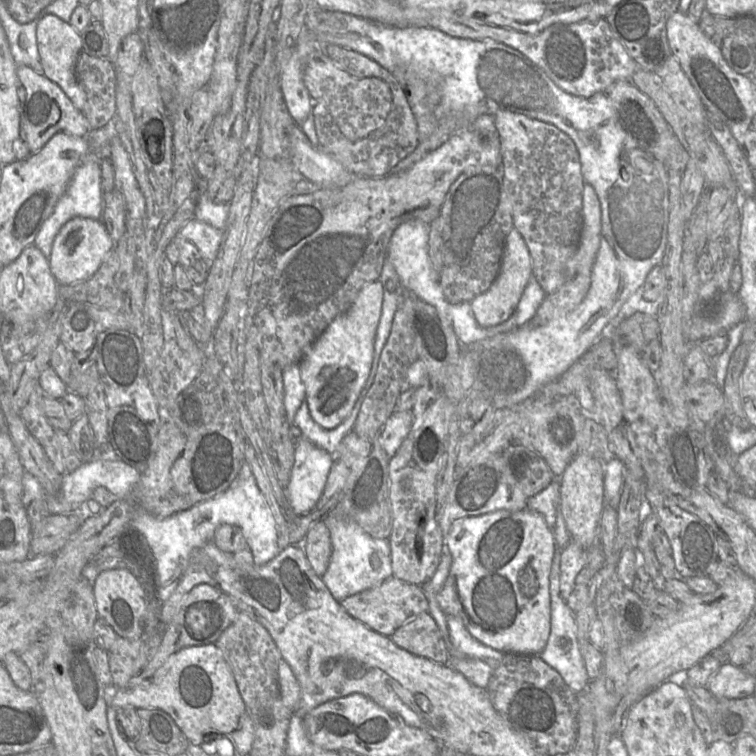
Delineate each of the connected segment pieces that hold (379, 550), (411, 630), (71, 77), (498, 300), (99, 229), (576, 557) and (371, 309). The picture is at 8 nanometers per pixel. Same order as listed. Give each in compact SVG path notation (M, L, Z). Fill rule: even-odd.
M329 512L322 518L330 530L332 556L322 580L336 600L343 600L380 585L392 577L390 545L387 539L374 539L358 524L337 519Z
M423 613L399 627L391 636L392 641L412 654L442 665L448 665L450 655L435 619Z
M45 13L38 19L36 39L43 74L65 92L77 109L83 111L86 95L75 73L77 59L83 51L79 32L61 18Z
M517 229L507 236L500 271L490 288L469 302L474 317L483 327L494 326L506 321L515 311L524 289L533 276L529 249Z
M73 217L57 233L48 257L51 272L59 284L69 285L92 277L104 258L114 250L114 241L103 221Z
M570 541L561 551L560 560L560 595L566 600L575 587L577 575L586 566L586 556L580 546Z
M381 282L367 283L359 292L350 308L335 318L320 337L312 344L297 364L306 389L306 400L312 419L321 427L333 429L346 420L361 397L370 373L370 362L382 313L384 288Z

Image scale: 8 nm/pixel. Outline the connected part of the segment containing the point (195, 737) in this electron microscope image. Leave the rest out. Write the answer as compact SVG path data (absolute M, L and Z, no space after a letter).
M215 643L188 646L178 650L168 658L148 687L129 681L125 687L114 689L114 693L109 696L109 706L116 709L125 706L132 706L136 709L160 709L172 717L190 743L200 745L206 737L223 736L230 740L242 755L249 754L252 750L254 740L252 718L239 693L231 668Z

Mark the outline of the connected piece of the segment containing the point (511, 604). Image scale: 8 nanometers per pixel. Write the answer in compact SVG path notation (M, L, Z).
M528 508L455 520L445 539L451 555L446 586L436 599L447 616L460 614L469 633L504 654L539 655L551 630L549 573L556 541L544 517Z

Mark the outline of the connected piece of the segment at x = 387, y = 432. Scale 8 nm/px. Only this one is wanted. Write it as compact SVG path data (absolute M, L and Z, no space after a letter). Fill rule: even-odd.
M411 410L394 413L385 423L380 435L379 444L389 457L393 457L410 433L413 424Z

